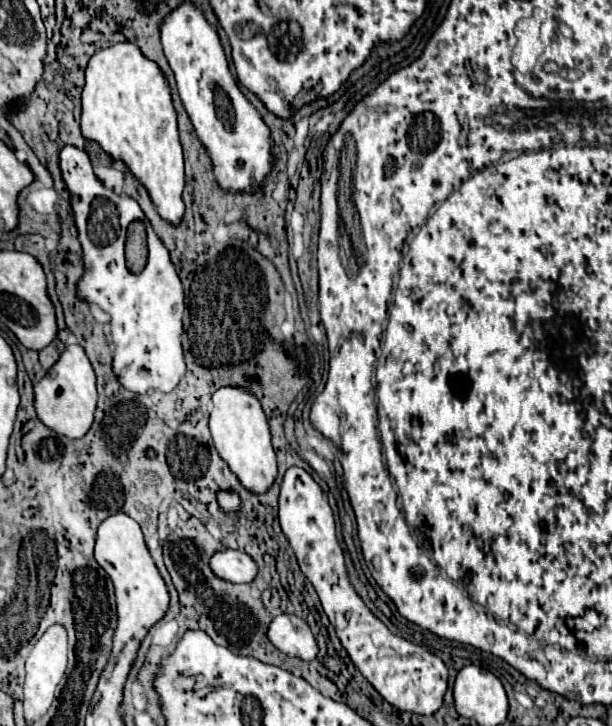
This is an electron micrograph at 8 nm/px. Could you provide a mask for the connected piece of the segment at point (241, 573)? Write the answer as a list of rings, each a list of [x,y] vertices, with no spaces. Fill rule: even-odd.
[[[219,549],[209,559],[215,577],[231,583],[251,583],[255,579],[255,561],[235,549]]]

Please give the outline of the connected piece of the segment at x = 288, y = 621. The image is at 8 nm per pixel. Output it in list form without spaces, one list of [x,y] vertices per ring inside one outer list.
[[[277,615],[267,629],[269,641],[283,653],[311,661],[317,657],[317,641],[309,625],[297,615]]]

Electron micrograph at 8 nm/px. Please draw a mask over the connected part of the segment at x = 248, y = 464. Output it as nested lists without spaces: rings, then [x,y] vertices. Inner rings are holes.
[[[221,387],[213,395],[209,429],[219,457],[237,475],[241,485],[255,495],[267,493],[277,479],[277,457],[271,445],[267,417],[263,415],[259,401],[251,399],[247,391],[239,391],[239,387]]]

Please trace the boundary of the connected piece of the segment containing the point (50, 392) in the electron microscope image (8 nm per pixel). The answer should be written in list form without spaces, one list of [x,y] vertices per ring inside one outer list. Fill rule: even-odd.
[[[67,345],[57,363],[47,371],[47,375],[35,383],[35,411],[39,421],[51,431],[65,435],[69,439],[81,439],[93,425],[93,413],[97,405],[95,373],[83,351],[83,347]]]

